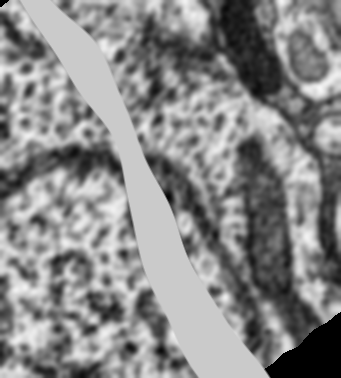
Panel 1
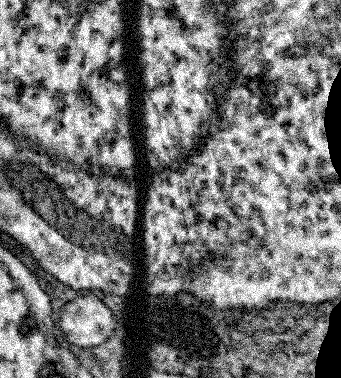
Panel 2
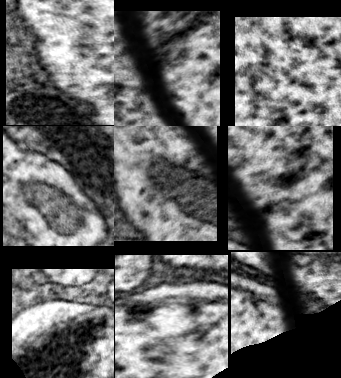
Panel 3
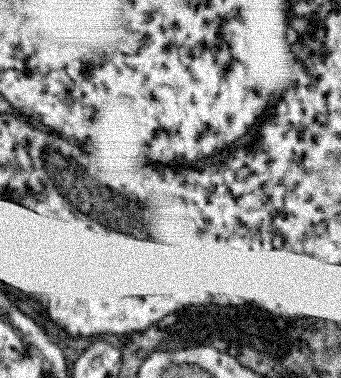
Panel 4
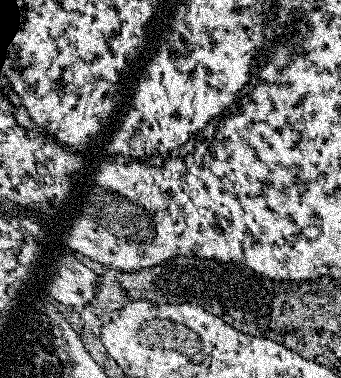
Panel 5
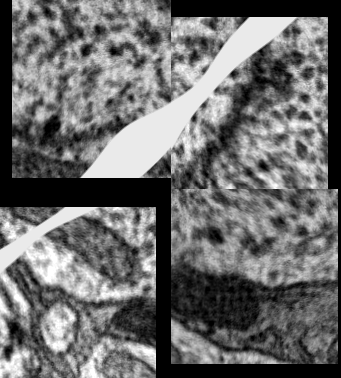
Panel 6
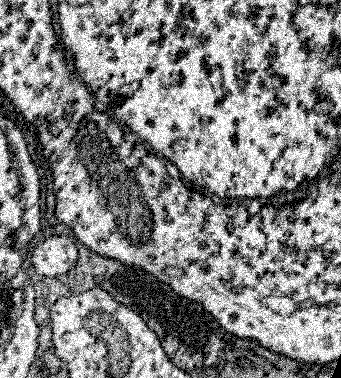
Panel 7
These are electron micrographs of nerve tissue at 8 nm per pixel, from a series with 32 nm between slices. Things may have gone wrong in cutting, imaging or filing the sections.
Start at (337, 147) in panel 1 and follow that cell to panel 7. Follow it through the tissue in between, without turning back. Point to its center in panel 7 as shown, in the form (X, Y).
(56, 256)

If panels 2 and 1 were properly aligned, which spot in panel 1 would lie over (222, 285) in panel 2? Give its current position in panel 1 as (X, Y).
(196, 23)

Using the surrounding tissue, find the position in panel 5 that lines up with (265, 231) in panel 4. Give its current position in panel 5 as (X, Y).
(235, 227)

